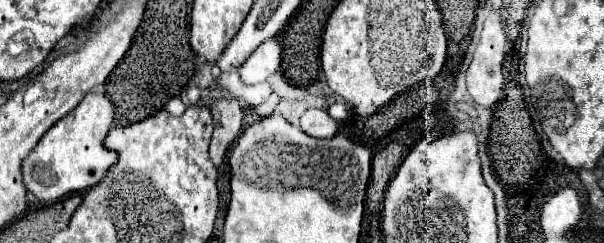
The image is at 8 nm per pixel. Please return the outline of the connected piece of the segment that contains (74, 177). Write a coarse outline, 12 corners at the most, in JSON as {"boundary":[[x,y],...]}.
{"boundary":[[99,93],[57,121],[23,161],[43,203],[97,185],[118,153],[115,105]]}

